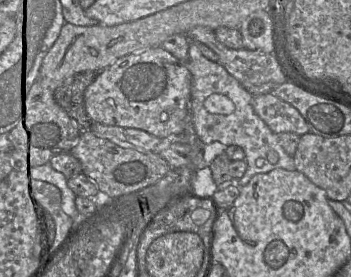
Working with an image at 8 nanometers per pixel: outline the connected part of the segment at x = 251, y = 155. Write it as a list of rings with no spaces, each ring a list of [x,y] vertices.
[[[189,40],[189,52],[186,67],[191,73],[191,98],[190,98],[190,127],[191,132],[196,135],[196,141],[209,144],[219,141],[225,146],[237,145],[245,152],[247,169],[239,179],[238,185],[246,185],[250,179],[259,173],[267,173],[274,169],[296,170],[294,158],[288,155],[278,142],[278,134],[271,131],[268,125],[255,113],[252,106],[253,95],[250,94],[242,84],[235,79],[219,63],[204,57],[196,45],[198,41]]]

